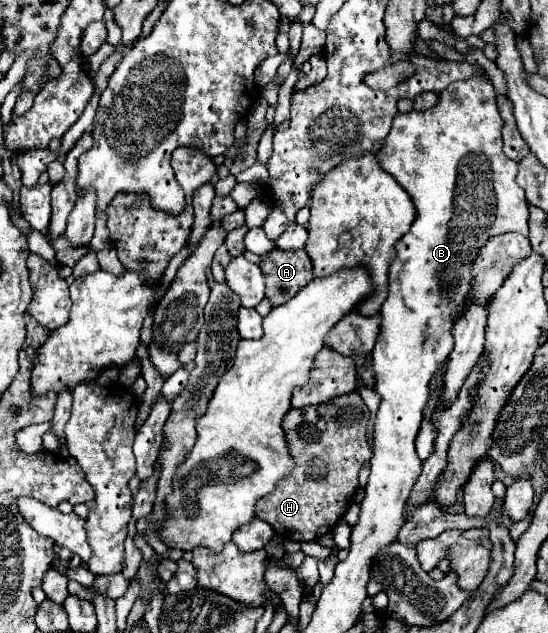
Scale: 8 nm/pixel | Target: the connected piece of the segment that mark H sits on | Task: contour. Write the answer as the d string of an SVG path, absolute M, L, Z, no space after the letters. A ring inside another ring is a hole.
M358 392L336 396L330 402L324 402L318 406L288 410L288 416L284 416L284 434L296 468L292 470L292 476L286 476L284 480L280 480L278 488L268 496L264 496L262 500L258 500L256 504L256 516L268 522L278 536L296 540L296 542L310 542L332 532L334 526L342 520L358 488L358 470L372 456L372 448L366 444L366 438L364 438L366 412L368 408L362 402Z

